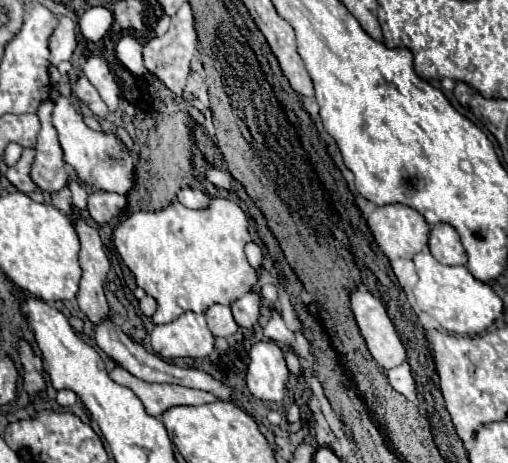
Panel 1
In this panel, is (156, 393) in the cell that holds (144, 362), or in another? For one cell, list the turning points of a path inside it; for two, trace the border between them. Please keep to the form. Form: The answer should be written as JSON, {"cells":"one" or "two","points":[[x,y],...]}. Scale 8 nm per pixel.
{"cells":"two","points":[[114,364],[122,366],[130,374],[146,382],[179,384],[180,386],[203,390],[211,394]]}

